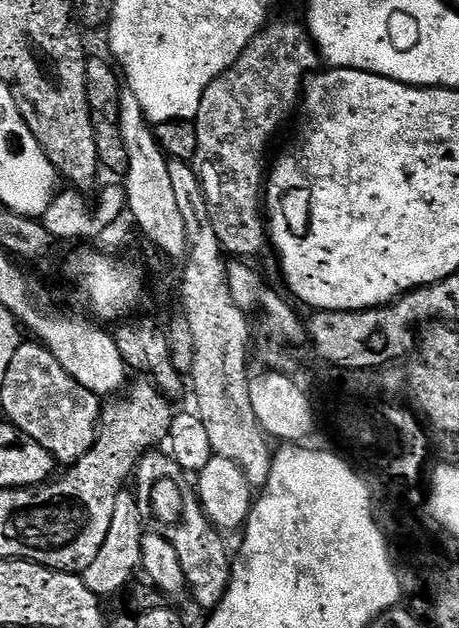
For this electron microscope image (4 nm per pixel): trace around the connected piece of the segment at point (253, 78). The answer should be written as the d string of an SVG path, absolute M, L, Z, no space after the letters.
M271 20L252 43L204 91L200 99L200 111L194 121L196 127L196 155L192 162L208 203L208 219L212 219L212 231L223 250L234 259L250 259L262 248L267 248L268 231L264 226L264 186L268 176L266 152L270 140L278 133L282 120L300 105L300 94L307 76L319 68L320 50L301 20Z

